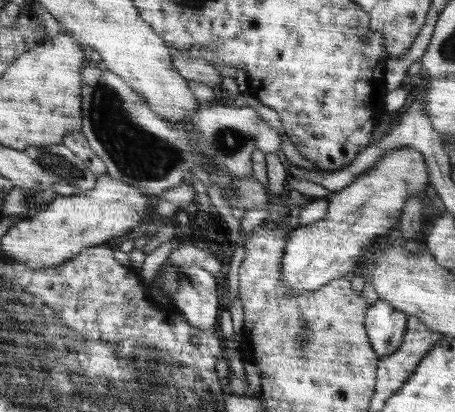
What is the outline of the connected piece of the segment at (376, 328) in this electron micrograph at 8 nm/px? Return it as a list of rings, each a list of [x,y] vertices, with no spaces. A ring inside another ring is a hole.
[[[382,299],[369,307],[364,328],[380,358],[394,354],[400,348],[407,328],[407,317],[405,312]]]

